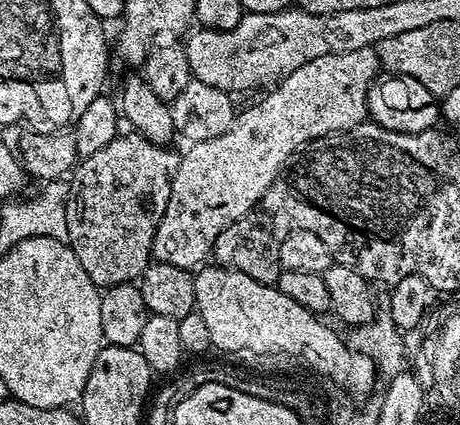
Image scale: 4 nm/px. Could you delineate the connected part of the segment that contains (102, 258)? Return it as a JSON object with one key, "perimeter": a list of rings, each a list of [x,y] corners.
{"perimeter":[[[135,132],[121,133],[102,152],[94,152],[94,156],[83,159],[71,171],[69,198],[66,204],[66,225],[69,233],[68,245],[72,247],[74,256],[78,256],[78,264],[86,268],[86,276],[101,288],[135,283],[153,261],[152,245],[158,232],[158,224],[166,212],[166,204],[170,200],[174,158],[171,158],[165,147],[146,140]]]}

